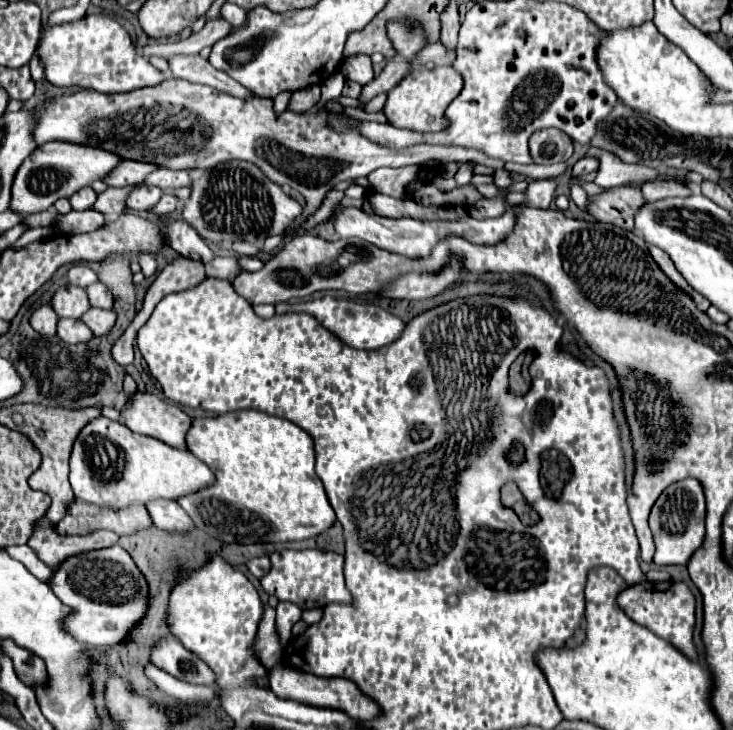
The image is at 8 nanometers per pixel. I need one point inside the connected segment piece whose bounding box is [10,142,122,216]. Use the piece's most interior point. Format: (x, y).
(57, 169)

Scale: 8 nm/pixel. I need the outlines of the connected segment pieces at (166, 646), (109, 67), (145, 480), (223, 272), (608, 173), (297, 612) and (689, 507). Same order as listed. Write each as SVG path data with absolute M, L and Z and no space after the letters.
M160 636L150 652L150 660L168 674L190 684L214 684L212 670L170 636Z
M90 14L68 24L42 28L38 46L38 58L44 66L44 76L58 88L80 86L84 90L96 90L102 94L132 92L146 86L156 86L164 80L160 74L132 44L128 32L106 14Z
M104 416L94 418L80 430L70 456L70 484L74 496L100 506L122 508L132 502L146 504L154 498L176 500L212 482L214 474L210 468L194 458L190 450L178 450L166 446L166 442L156 442L156 438L134 434L122 422Z
M214 258L214 262L206 264L206 274L234 280L240 274L238 258Z
M590 148L586 156L598 156L600 158L598 176L594 180L600 188L614 188L614 186L620 186L620 184L626 184L626 182L640 184L644 180L652 180L652 178L658 176L658 172L654 168L626 164L618 156L604 152L604 150Z
M280 602L276 606L276 626L278 626L278 634L282 638L282 644L286 644L290 640L290 628L302 618L302 608L294 606L292 602Z
M688 478L670 484L660 494L650 512L650 530L654 534L654 544L656 544L656 554L652 562L656 566L686 564L694 554L694 550L698 550L704 540L704 516L706 516L706 504L704 504L702 484L698 480Z

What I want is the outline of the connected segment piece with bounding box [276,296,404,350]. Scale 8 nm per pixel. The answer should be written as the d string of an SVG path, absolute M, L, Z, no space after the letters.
M330 296L310 300L310 302L304 302L304 304L276 304L276 312L282 312L282 314L284 312L312 314L340 342L350 344L352 348L362 348L362 350L374 350L374 348L386 346L386 344L394 342L404 330L404 322L400 318L396 318L394 314L382 310L380 306L360 304L360 302L354 302L354 300L334 300Z

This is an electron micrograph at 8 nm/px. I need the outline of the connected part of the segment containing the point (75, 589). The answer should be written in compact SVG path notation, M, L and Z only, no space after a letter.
M118 544L66 558L52 572L48 584L62 604L72 606L70 618L66 618L66 630L86 646L110 648L124 642L128 630L138 624L148 604L146 580L130 554Z

